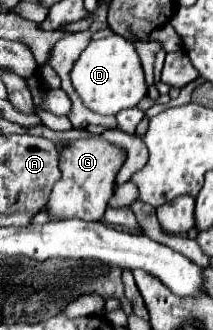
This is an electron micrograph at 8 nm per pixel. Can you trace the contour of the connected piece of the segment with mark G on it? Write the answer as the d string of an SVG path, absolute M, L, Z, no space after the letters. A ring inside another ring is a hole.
M82 137L64 147L58 147L58 151L62 177L50 193L46 213L58 219L78 217L84 221L102 221L108 199L112 197L114 177L126 161L126 149L108 143L104 137Z

